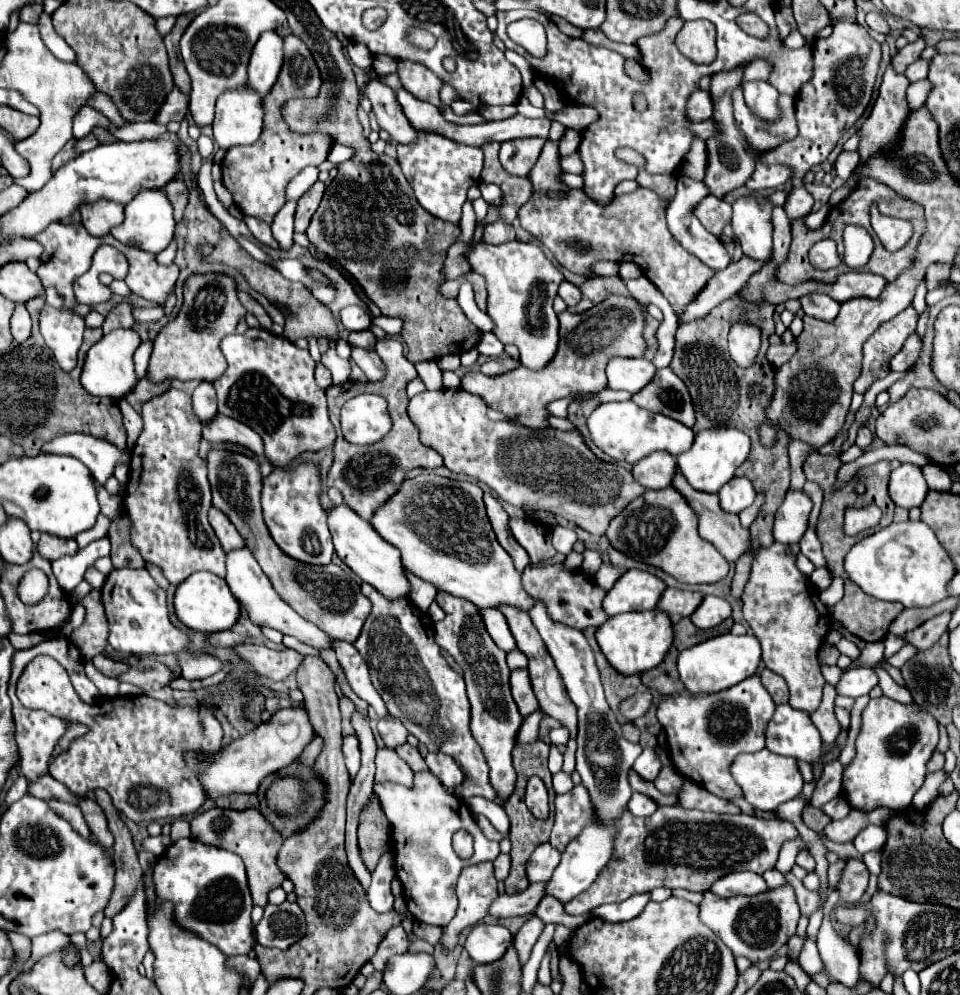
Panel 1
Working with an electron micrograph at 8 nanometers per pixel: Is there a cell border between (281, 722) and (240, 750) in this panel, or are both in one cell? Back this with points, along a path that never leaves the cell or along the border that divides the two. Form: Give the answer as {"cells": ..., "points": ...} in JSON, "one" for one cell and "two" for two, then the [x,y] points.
{"cells":"one","points":[[263,746]]}

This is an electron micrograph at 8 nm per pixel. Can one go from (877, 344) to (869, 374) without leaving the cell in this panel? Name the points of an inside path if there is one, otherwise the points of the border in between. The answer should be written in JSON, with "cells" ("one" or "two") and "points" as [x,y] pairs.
{"cells":"one","points":[[866,369]]}

